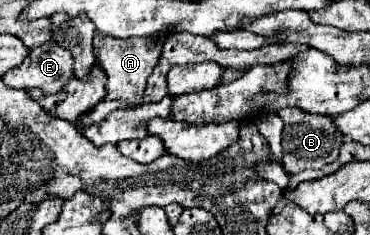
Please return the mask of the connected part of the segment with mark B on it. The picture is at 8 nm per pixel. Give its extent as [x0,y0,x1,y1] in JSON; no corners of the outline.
[277,107,343,173]

